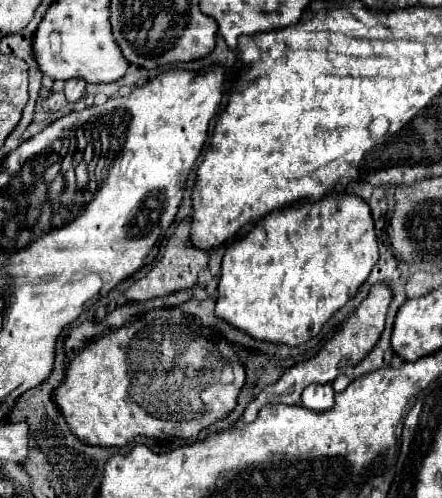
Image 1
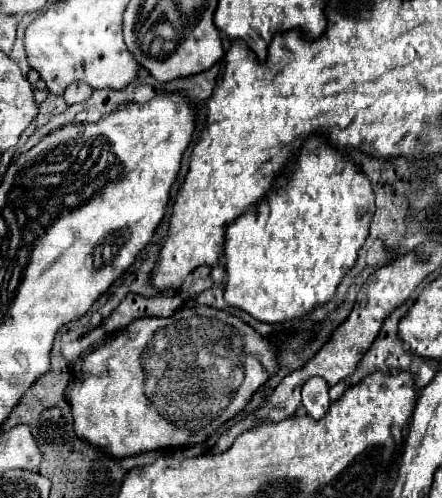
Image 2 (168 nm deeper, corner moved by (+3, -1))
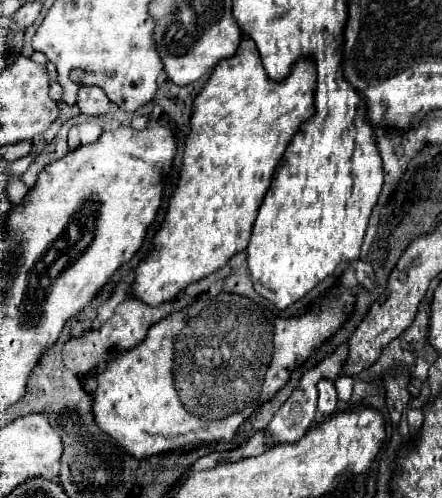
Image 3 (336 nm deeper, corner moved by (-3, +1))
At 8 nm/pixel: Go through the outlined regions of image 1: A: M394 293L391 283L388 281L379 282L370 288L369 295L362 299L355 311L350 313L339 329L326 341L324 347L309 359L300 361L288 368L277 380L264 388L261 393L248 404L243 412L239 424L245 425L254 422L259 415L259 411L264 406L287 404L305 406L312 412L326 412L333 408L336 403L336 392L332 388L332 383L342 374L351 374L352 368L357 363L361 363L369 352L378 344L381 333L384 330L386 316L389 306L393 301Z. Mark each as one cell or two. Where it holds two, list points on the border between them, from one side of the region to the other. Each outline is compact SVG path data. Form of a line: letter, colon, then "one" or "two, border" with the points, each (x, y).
A: two, border (331, 384), (310, 383), (301, 392), (299, 401), (301, 403)

